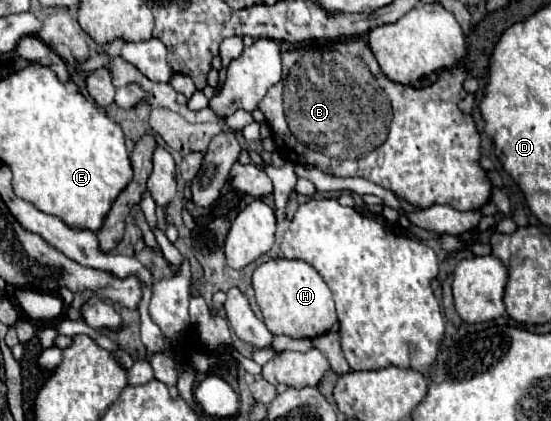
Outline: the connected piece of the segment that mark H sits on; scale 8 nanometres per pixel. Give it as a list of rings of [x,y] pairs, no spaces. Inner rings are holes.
[[[270,258],[252,274],[252,288],[262,310],[264,324],[272,334],[286,334],[290,338],[314,338],[328,332],[336,324],[336,308],[332,292],[322,276],[304,260]]]

